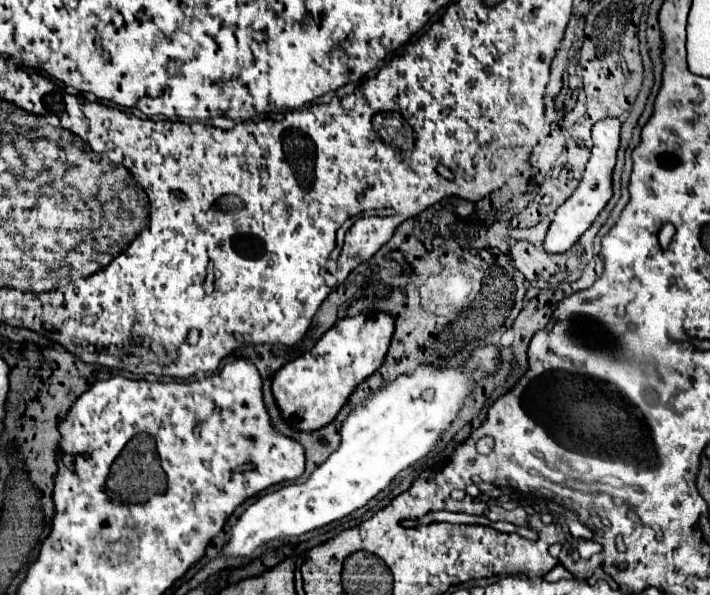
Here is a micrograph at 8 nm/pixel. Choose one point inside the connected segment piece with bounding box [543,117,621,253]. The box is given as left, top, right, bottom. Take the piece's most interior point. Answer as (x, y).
(576, 215)

